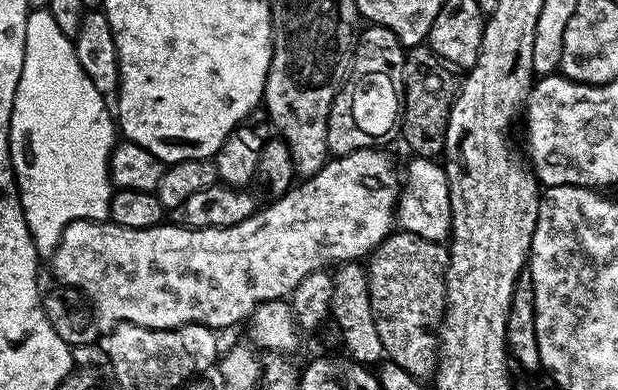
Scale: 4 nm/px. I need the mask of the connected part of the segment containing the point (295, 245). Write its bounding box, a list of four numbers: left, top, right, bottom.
[49,148,401,332]

